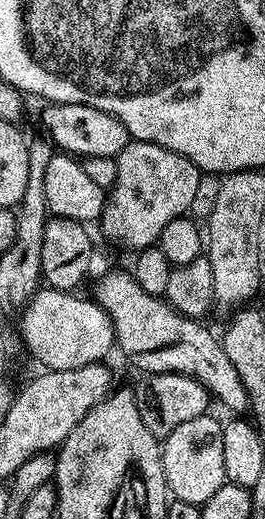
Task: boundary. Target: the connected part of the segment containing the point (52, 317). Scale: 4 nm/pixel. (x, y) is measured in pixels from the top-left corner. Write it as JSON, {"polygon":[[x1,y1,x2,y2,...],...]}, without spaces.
{"polygon":[[47,286,35,292,30,306,21,318,21,336,32,356,44,365,44,369,71,371,73,368,87,367,93,362,106,359,105,356,114,347,115,333,112,330,111,318,92,299,85,300,70,291]]}

